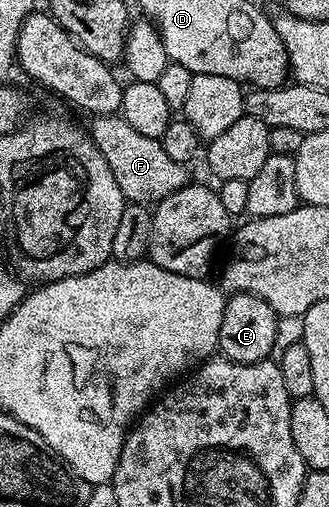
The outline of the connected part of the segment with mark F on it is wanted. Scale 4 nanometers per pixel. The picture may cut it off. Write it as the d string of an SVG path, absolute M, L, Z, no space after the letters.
M119 115L93 117L90 122L87 125L89 139L99 155L107 159L107 167L111 167L111 175L115 175L115 183L119 183L119 191L123 191L126 202L149 207L190 184L191 177L185 170L188 168L182 162L171 159L171 155L163 151L158 138L139 135L139 131L135 131L135 127Z

